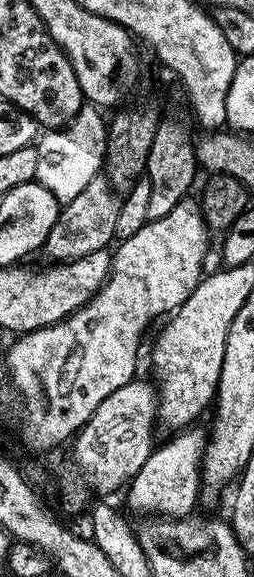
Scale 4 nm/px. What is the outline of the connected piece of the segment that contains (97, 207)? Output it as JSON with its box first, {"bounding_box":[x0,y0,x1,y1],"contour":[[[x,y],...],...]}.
{"bounding_box":[42,177,120,263],"contour":[[[106,177],[89,180],[89,184],[81,188],[78,196],[62,203],[57,220],[53,228],[49,228],[49,236],[42,244],[42,253],[47,253],[51,257],[48,259],[56,263],[72,262],[81,256],[89,256],[89,252],[108,249],[116,241],[115,229],[120,201],[120,195]]]}

